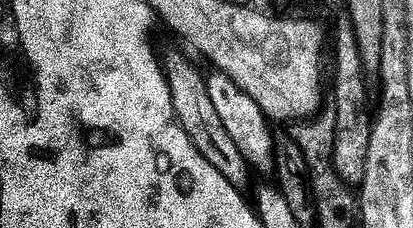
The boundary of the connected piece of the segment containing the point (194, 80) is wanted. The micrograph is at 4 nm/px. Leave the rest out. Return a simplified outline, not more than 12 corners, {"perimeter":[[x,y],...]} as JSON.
{"perimeter":[[175,50],[162,61],[174,118],[240,190],[248,162],[215,111],[204,73]]}

